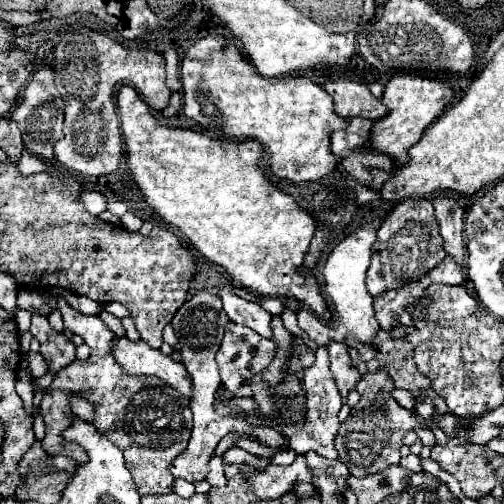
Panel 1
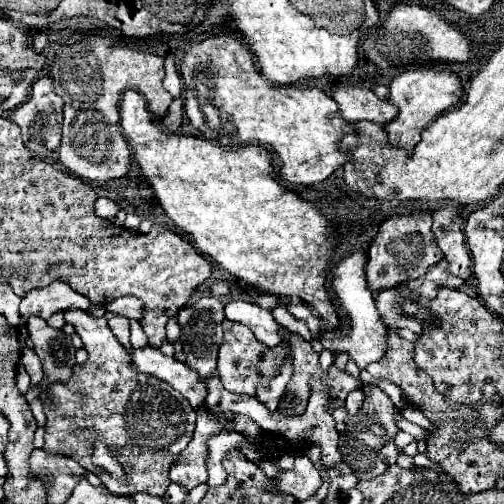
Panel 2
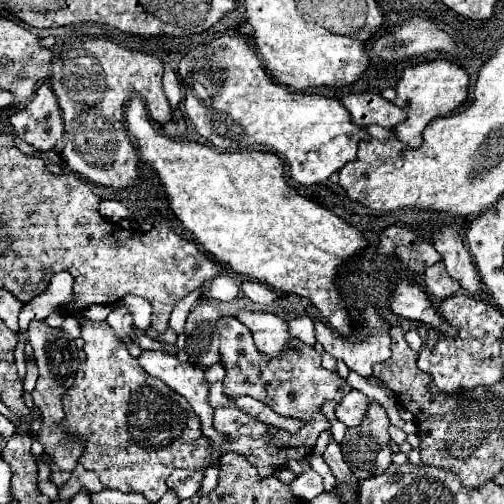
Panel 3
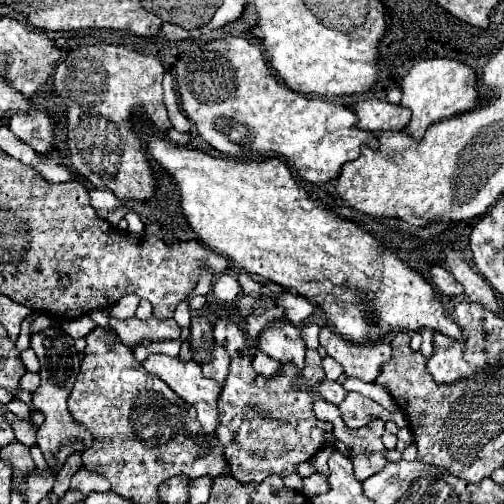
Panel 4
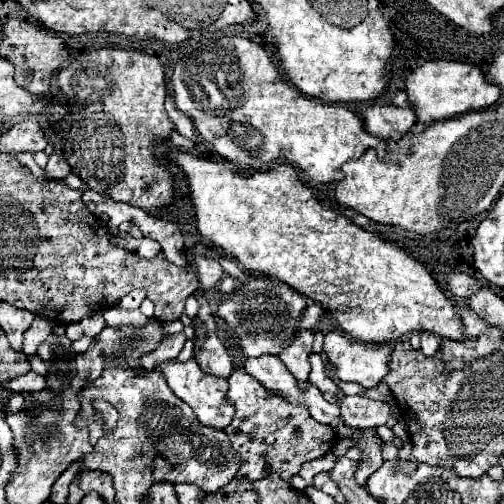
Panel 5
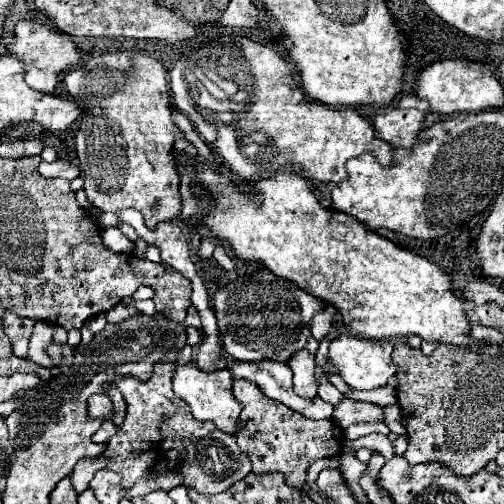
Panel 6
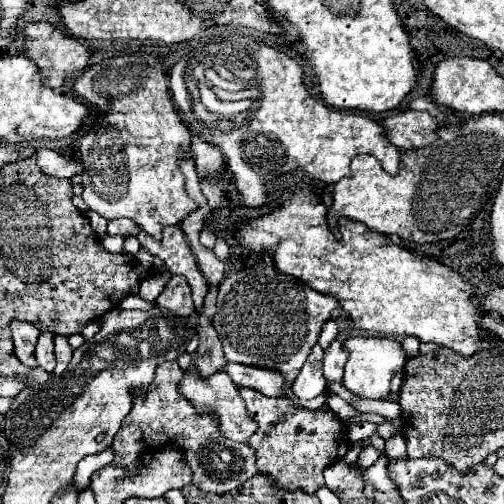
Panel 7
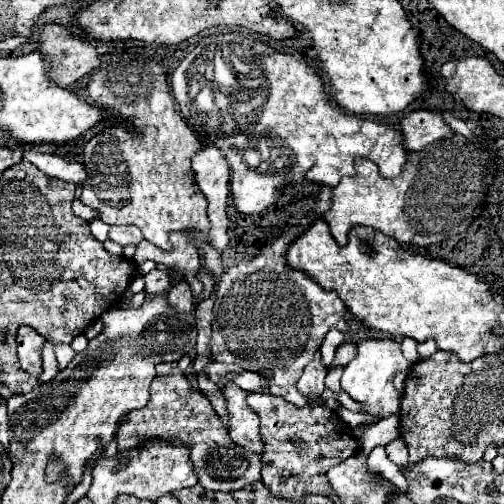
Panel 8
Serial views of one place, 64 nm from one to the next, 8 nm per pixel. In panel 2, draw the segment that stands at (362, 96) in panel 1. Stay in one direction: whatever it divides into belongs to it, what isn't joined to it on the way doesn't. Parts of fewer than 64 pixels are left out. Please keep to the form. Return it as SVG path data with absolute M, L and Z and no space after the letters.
M354 86L336 88L332 92L332 98L340 106L340 116L352 124L360 122L360 120L368 120L368 122L376 122L376 124L388 124L398 114L394 104L378 98L368 88L354 88Z

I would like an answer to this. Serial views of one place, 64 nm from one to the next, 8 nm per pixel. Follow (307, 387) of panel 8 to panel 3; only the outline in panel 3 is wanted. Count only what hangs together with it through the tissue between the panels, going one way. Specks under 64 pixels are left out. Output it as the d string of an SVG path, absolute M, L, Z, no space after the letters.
M240 310L236 318L252 330L254 344L260 352L278 358L290 346L292 336L288 332L288 324L282 318L270 312L250 312L250 310Z

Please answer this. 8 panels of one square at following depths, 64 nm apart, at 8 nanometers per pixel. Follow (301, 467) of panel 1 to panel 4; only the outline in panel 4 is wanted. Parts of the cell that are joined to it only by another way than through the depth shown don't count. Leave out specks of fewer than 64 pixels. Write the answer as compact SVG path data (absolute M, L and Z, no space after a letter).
M312 474L310 478L304 478L304 490L302 490L302 494L306 494L308 498L324 494L328 490L330 490L330 486L328 486L328 478L326 476Z

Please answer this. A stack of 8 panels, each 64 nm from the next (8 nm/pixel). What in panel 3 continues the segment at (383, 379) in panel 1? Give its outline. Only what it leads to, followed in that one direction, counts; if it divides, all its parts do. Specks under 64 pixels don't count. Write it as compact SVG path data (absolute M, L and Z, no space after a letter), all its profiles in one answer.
M372 402L366 420L358 428L346 430L340 446L344 460L348 460L348 466L358 480L382 474L392 464L392 450L388 448L388 426L390 420L386 410L380 404Z

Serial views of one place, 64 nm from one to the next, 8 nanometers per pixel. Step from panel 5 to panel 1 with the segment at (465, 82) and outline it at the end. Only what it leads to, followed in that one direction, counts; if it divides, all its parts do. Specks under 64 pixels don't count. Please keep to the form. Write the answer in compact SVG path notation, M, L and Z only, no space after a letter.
M414 74L394 76L386 84L386 90L382 96L382 102L390 110L382 120L374 122L370 146L376 148L378 152L390 154L396 160L396 166L404 164L408 160L408 150L422 138L424 130L442 114L442 110L450 104L452 98L454 98L454 88L448 80L422 78Z

